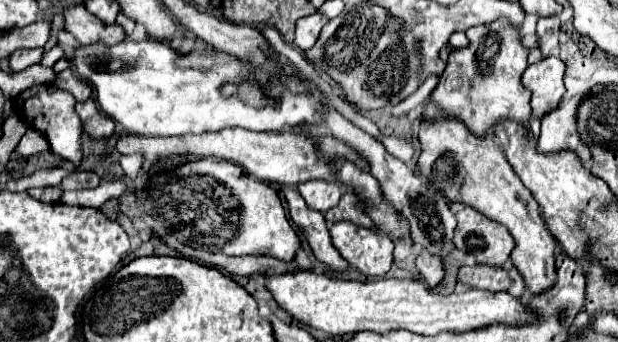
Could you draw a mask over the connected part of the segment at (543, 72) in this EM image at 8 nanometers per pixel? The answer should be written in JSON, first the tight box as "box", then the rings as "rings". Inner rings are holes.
{"box":[521,57,565,137],"rings":[[[547,57],[535,65],[529,65],[521,77],[521,83],[531,91],[531,119],[529,129],[537,137],[541,127],[541,117],[553,111],[561,95],[565,93],[563,87],[563,73],[565,63],[559,57]]]}

